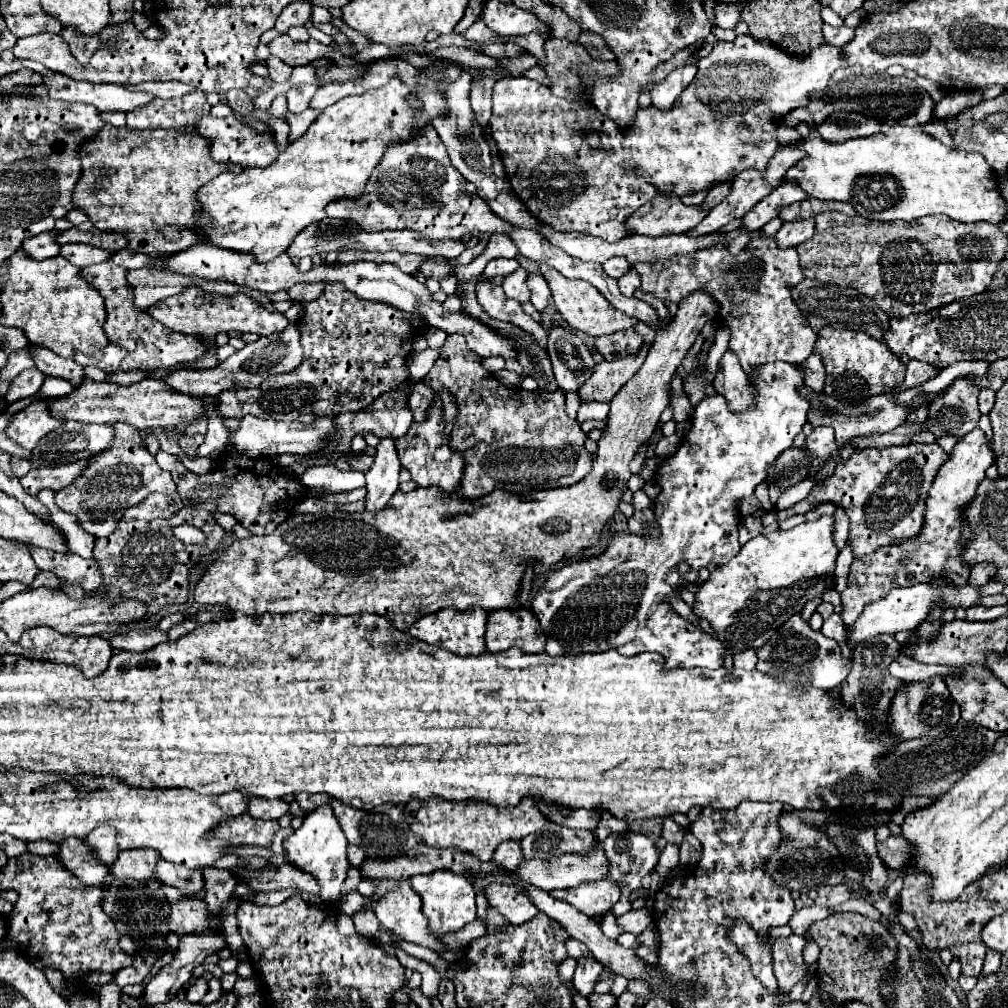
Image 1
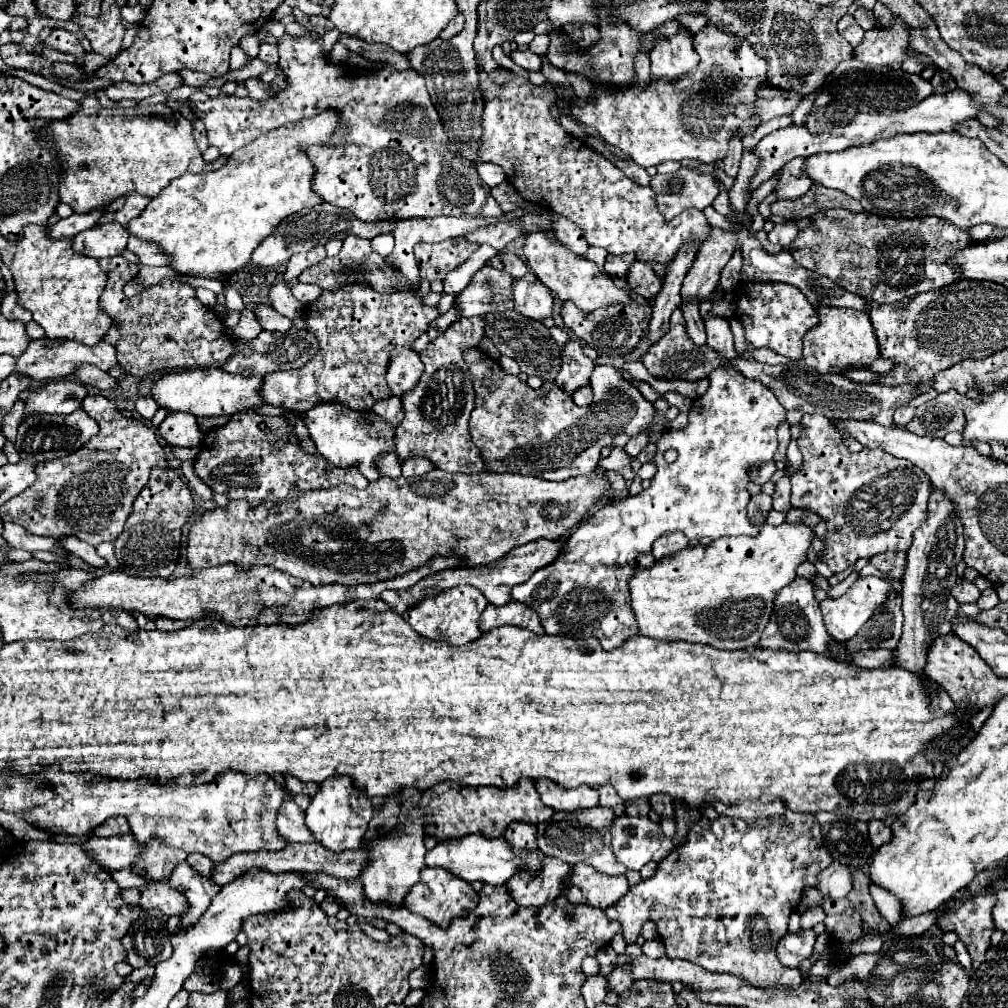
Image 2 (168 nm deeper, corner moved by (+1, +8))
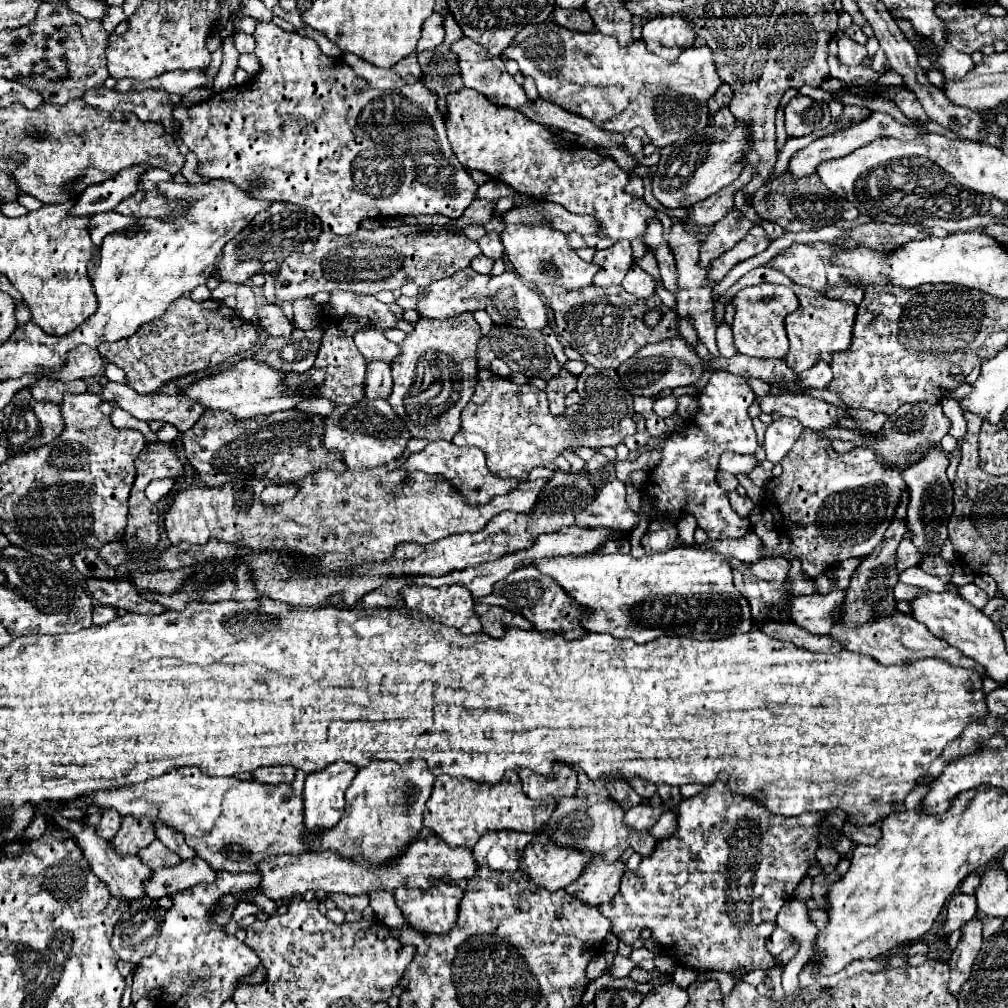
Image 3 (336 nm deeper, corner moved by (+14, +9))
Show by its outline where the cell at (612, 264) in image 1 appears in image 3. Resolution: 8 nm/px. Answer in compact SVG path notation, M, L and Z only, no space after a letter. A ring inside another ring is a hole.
M618 241L604 251L596 251L592 263L600 267L594 277L594 283L598 287L620 285L628 267L632 265L632 247L628 241Z

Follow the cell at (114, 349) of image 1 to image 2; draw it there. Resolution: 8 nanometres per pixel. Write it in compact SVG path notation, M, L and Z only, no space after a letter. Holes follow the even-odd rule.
M31 340L31 344L27 346L27 350L17 358L15 362L15 374L19 376L27 376L33 382L43 382L43 380L51 380L51 378L65 378L65 376L73 376L75 368L79 364L93 364L99 366L101 370L109 372L113 366L117 366L117 352L113 350L111 344L107 342L97 342L95 346L85 346L79 342L61 342L61 346L57 350L49 350L49 346L43 346L41 340Z

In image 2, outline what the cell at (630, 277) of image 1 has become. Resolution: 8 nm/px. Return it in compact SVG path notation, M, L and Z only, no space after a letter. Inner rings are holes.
M635 262L633 270L629 272L627 284L631 286L633 292L637 292L639 296L651 300L659 294L661 290L661 278L653 272L653 268L645 262Z

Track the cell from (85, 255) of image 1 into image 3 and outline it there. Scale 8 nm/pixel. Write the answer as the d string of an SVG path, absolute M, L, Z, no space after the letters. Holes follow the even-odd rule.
M106 211L106 213L96 213L92 219L90 219L90 225L88 225L88 233L90 233L90 239L96 247L102 245L102 239L112 233L112 231L118 231L118 229L126 229L126 227L132 227L134 223L138 223L138 219L132 219L132 217L124 217L124 215L118 215L114 211Z

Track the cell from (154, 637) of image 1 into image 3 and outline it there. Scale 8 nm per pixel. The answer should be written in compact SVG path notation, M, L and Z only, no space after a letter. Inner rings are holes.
M104 605L94 607L94 613L92 613L92 617L94 617L94 623L96 623L96 625L108 623L108 621L112 621L116 615L118 615L118 613L116 613L116 609L114 609L114 607L104 607Z

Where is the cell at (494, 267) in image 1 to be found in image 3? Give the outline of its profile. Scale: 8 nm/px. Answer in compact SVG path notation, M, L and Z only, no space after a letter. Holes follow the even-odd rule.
M478 255L476 259L472 259L472 265L470 265L470 267L472 267L474 271L478 271L478 273L490 273L492 265L494 265L492 259L488 259L488 257L484 257L484 255Z

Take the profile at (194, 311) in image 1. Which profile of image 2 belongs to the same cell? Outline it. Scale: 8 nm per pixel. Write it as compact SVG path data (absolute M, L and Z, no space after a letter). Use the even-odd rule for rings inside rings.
M255 306L255 316L257 316L257 320L259 320L259 324L263 326L263 330L269 330L269 332L275 332L275 330L279 330L279 332L287 332L293 324L291 324L291 320L287 318L287 316L283 316L283 314L279 314L275 308L271 308L271 306Z

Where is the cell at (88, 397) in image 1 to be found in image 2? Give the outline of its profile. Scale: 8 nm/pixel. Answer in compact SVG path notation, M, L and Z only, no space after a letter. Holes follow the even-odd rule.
M221 366L213 368L197 368L187 372L165 374L153 384L153 398L157 404L169 412L191 412L193 416L233 416L235 412L253 410L263 406L261 384L265 376L241 376L229 374Z

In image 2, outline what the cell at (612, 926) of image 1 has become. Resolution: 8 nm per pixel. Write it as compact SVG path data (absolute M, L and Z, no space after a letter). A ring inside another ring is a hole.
M799 812L791 814L789 820L785 816L755 818L751 824L723 814L715 820L701 816L697 824L691 826L687 842L673 848L673 852L659 862L655 876L629 886L627 896L605 912L609 918L621 922L627 944L636 942L643 924L653 920L661 930L659 936L669 958L689 960L711 972L727 972L761 988L797 986L797 982L801 982L799 970L777 962L775 946L785 936L791 910L795 910L801 900L805 876L818 875L831 862L833 858L823 844L821 826L815 820L815 814Z

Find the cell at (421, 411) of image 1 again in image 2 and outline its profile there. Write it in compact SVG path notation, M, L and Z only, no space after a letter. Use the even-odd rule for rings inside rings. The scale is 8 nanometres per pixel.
M395 348L389 354L389 366L387 366L387 384L393 394L405 394L405 390L411 390L417 384L417 378L421 378L421 358L411 348Z

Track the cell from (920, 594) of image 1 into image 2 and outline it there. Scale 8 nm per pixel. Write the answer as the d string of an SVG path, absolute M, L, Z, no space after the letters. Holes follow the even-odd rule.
M865 576L865 578L859 578L843 596L825 598L821 602L821 612L823 612L823 624L831 634L831 638L835 638L837 642L847 642L849 638L853 638L859 632L859 628L873 616L873 612L885 604L889 590L893 590L889 582L877 576Z

